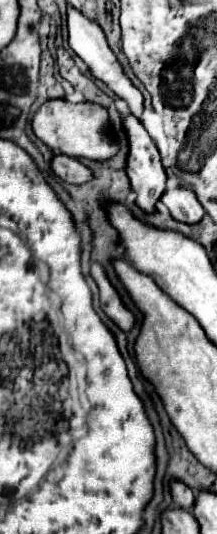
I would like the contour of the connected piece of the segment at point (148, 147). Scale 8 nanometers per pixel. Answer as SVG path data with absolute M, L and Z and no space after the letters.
M131 113L123 115L123 129L129 139L129 155L125 171L129 175L131 189L137 193L137 205L143 211L151 213L155 209L155 203L161 199L167 181L161 157L149 133L135 115Z

